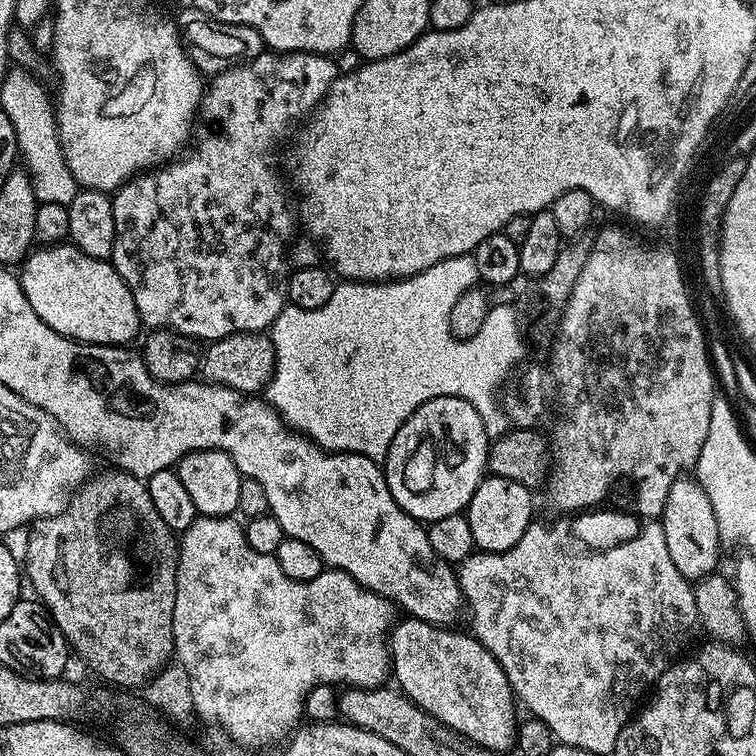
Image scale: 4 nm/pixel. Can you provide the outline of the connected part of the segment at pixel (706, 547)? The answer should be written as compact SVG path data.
M681 478L674 482L674 486L670 486L670 494L666 494L662 523L666 534L666 547L670 550L674 566L678 566L678 574L695 582L717 571L716 563L719 562L722 551L718 526L714 522L710 498L706 498L706 490L702 490L695 478Z

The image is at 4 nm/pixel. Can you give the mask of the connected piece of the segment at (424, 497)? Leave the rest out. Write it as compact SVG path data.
M457 396L430 398L406 418L382 462L394 502L421 522L463 513L486 475L489 447L486 426L470 402Z

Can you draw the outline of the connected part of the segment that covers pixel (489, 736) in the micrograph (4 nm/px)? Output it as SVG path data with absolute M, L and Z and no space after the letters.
M397 619L387 642L388 655L392 657L390 672L394 680L396 676L395 687L409 700L414 701L423 712L441 720L447 728L459 732L464 739L490 750L493 754L500 754L515 745L518 731L518 704L512 695L508 675L502 670L494 654L490 654L475 636L467 631L452 631L456 630L439 624L428 624L425 620Z

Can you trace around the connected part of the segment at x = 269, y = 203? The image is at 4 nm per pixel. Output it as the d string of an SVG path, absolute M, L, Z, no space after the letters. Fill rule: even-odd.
M265 50L257 54L252 60L246 60L237 63L235 66L228 66L225 68L228 69L226 69L225 72L218 73L217 76L213 78L212 84L210 80L210 83L204 89L204 95L200 97L200 110L198 119L194 124L194 135L191 137L190 147L187 150L181 151L179 155L169 160L168 163L159 165L151 170L145 170L141 172L140 175L132 177L132 179L126 181L121 188L117 188L115 192L111 193L112 209L114 210L114 234L116 237L114 238L114 250L112 251L110 259L112 265L118 270L118 274L122 274L122 282L126 282L126 286L130 286L130 294L134 294L134 306L140 315L141 325L147 326L152 330L158 328L170 328L178 334L192 337L192 339L197 342L221 340L235 332L264 332L265 330L271 329L273 322L278 318L278 314L284 309L285 304L288 303L288 273L290 271L290 265L286 257L288 255L289 247L298 232L298 216L294 211L293 205L292 208L288 205L288 188L284 185L283 178L280 177L280 143L283 142L284 135L286 135L299 120L307 121L312 113L328 99L328 92L332 89L332 84L338 75L336 61L332 56L323 56L322 54L314 54L313 52L274 52Z

